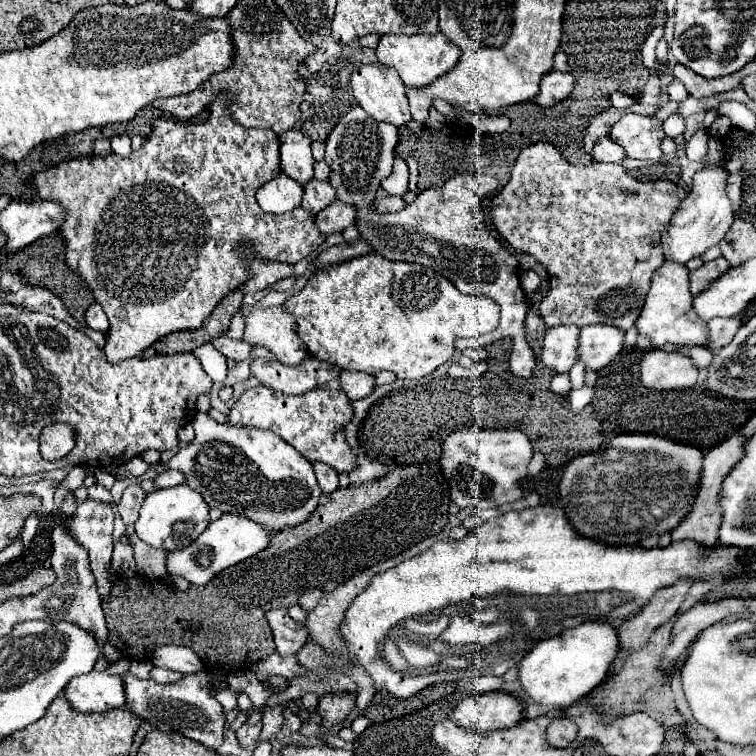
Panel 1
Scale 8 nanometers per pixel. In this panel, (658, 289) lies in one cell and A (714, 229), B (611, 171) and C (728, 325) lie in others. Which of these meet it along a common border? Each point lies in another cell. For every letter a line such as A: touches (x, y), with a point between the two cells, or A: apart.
A: touches (675, 262)
B: touches (648, 291)
C: touches (707, 333)

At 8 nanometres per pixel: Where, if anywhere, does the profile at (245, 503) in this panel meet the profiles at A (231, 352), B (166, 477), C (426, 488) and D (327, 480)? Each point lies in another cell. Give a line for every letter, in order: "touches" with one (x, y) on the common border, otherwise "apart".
A: apart
B: touches (179, 471)
C: touches (306, 517)
D: touches (316, 478)

